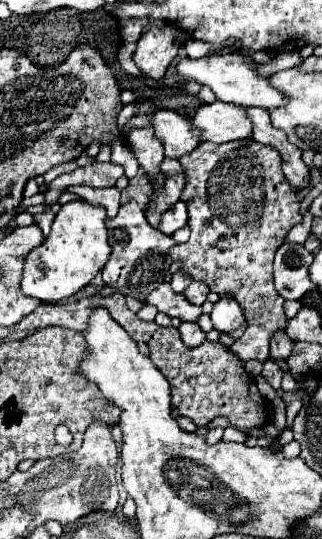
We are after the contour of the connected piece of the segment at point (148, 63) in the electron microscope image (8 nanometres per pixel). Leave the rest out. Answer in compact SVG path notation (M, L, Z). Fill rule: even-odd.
M174 25L152 27L142 33L140 41L136 43L134 63L152 79L162 79L168 65L178 55L182 43L188 41L188 35Z

